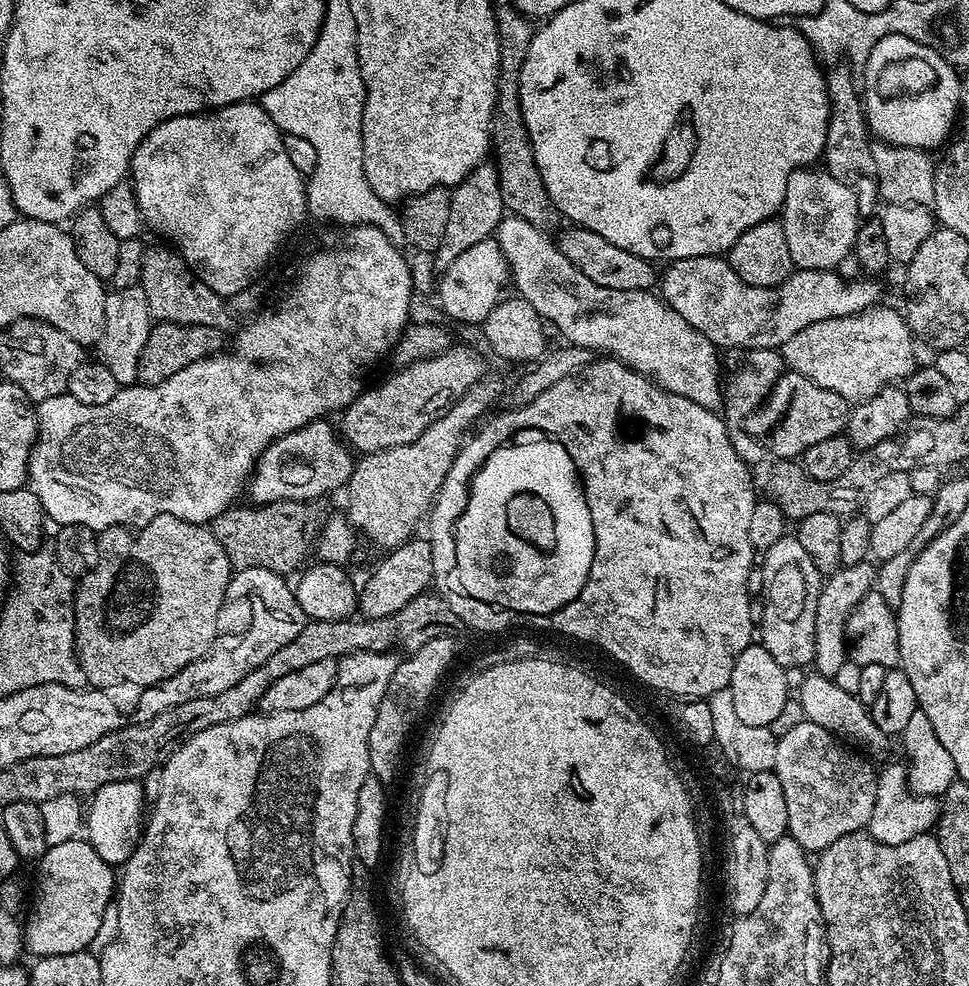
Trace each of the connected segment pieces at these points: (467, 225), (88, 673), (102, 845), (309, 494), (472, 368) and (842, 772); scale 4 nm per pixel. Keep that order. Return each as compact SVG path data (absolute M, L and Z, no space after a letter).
M495 163L479 164L462 183L451 189L451 193L450 218L446 222L442 242L436 247L434 253L437 269L440 270L448 268L450 262L454 262L458 254L470 250L470 246L478 246L478 242L489 239L506 215Z
M162 514L135 531L108 528L99 533L97 550L100 551L97 564L79 577L73 598L76 656L91 687L135 684L142 689L163 684L212 649L226 586L232 581L234 569L211 527Z
M129 778L110 782L92 793L86 808L86 839L94 850L98 850L98 858L113 866L124 865L134 854L136 845L140 843L142 829L146 823L146 797L144 786L139 779Z
M327 419L315 420L282 438L278 438L267 450L260 455L256 463L256 469L246 485L247 495L252 495L251 503L259 506L261 504L272 504L276 500L303 500L305 502L316 502L327 492L335 488L343 489L348 479L352 476L354 463L354 452L342 439L341 433L335 427L328 425Z
M449 346L436 356L403 365L377 388L369 387L361 392L360 397L344 409L339 431L360 454L386 450L390 446L406 446L485 376L484 360L474 349Z
M801 719L799 723L786 729L784 733L779 733L772 771L778 774L778 782L782 782L782 794L786 798L788 835L795 838L805 852L819 854L834 842L838 842L838 838L867 829L874 814L878 772L864 761L867 759L863 755L849 750L835 736L822 730L822 726L814 726L814 722L806 719Z

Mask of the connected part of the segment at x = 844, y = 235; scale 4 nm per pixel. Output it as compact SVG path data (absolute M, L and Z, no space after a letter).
M823 167L798 168L788 175L782 223L786 230L786 246L790 246L790 258L797 269L819 272L835 270L842 258L852 255L854 238L862 223L856 192L850 186L842 186L842 182L838 182L838 178L831 176Z

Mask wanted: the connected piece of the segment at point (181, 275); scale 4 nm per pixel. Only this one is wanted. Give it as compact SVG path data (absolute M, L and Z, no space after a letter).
M168 246L145 247L142 258L142 278L138 285L146 294L153 321L166 324L201 324L207 328L227 329L228 308L225 297L210 290L192 271L179 252Z

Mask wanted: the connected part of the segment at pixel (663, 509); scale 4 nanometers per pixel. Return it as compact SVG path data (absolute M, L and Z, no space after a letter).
M611 358L593 359L575 378L554 382L554 386L550 386L550 390L545 390L543 394L538 394L534 402L513 407L511 410L513 412L504 412L501 416L493 415L461 447L456 461L450 466L450 474L440 488L440 493L436 495L436 503L433 504L430 519L427 521L429 524L426 536L432 546L434 566L454 562L450 528L454 524L452 520L460 514L464 504L584 504L592 530L592 580L584 592L584 624L574 620L578 616L578 610L576 606L570 606L570 610L566 608L566 616L556 614L550 620L544 618L542 625L561 628L564 632L600 641L600 644L611 649L620 660L635 668L644 680L672 689L674 698L680 692L686 698L707 698L718 690L727 688L730 674L734 674L734 662L738 662L738 654L742 654L742 650L746 650L754 640L754 608L752 612L752 604L748 601L748 579L754 576L754 549L750 544L749 523L758 495L752 485L752 472L735 453L723 419L713 409L703 408L698 406L698 402L690 402L690 398L668 392L641 372L635 372L619 360Z

